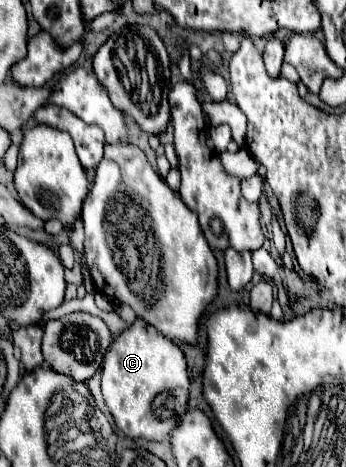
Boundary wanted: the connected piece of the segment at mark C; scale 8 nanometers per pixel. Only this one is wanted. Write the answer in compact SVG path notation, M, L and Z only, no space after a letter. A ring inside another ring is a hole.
M139 319L111 343L101 373L105 405L115 425L131 439L163 441L187 411L189 373L183 351L155 327L139 323Z

